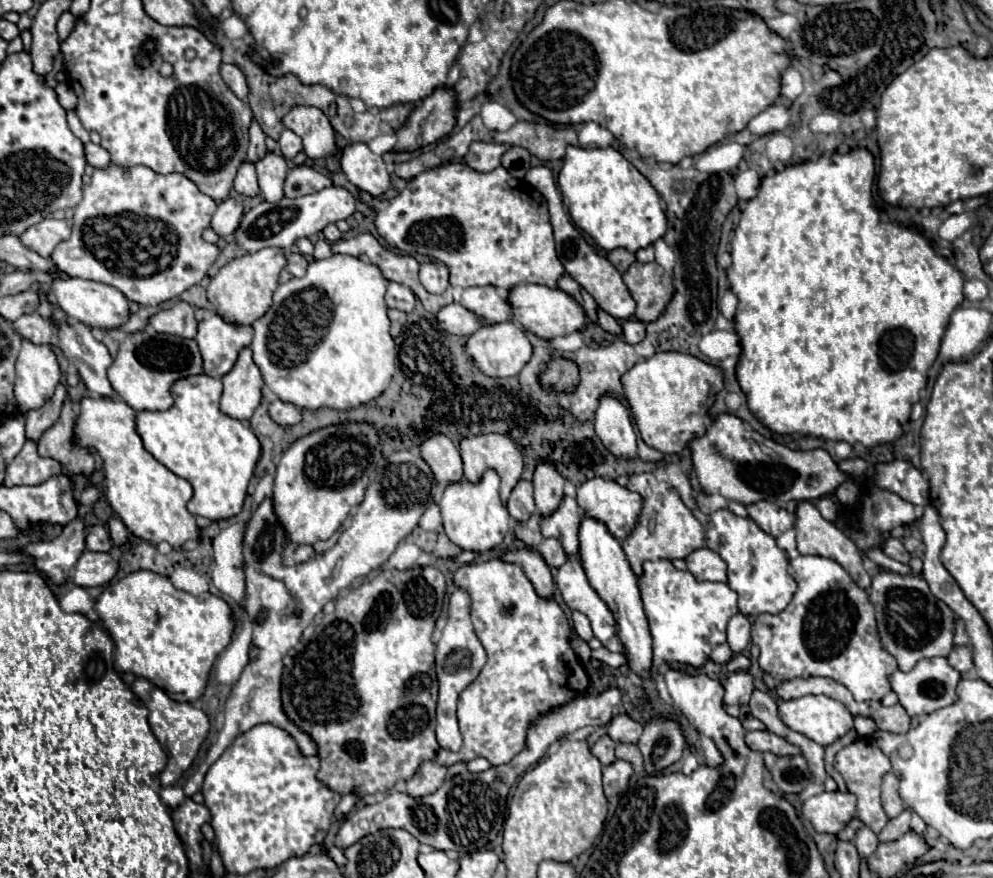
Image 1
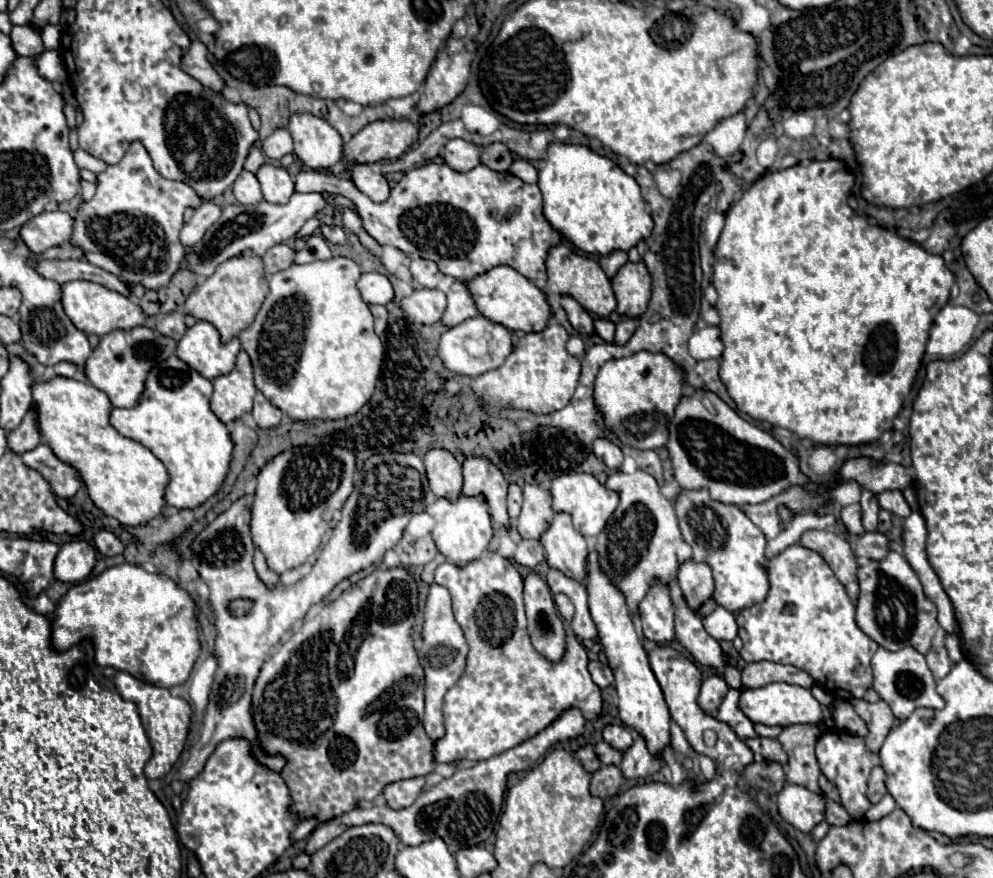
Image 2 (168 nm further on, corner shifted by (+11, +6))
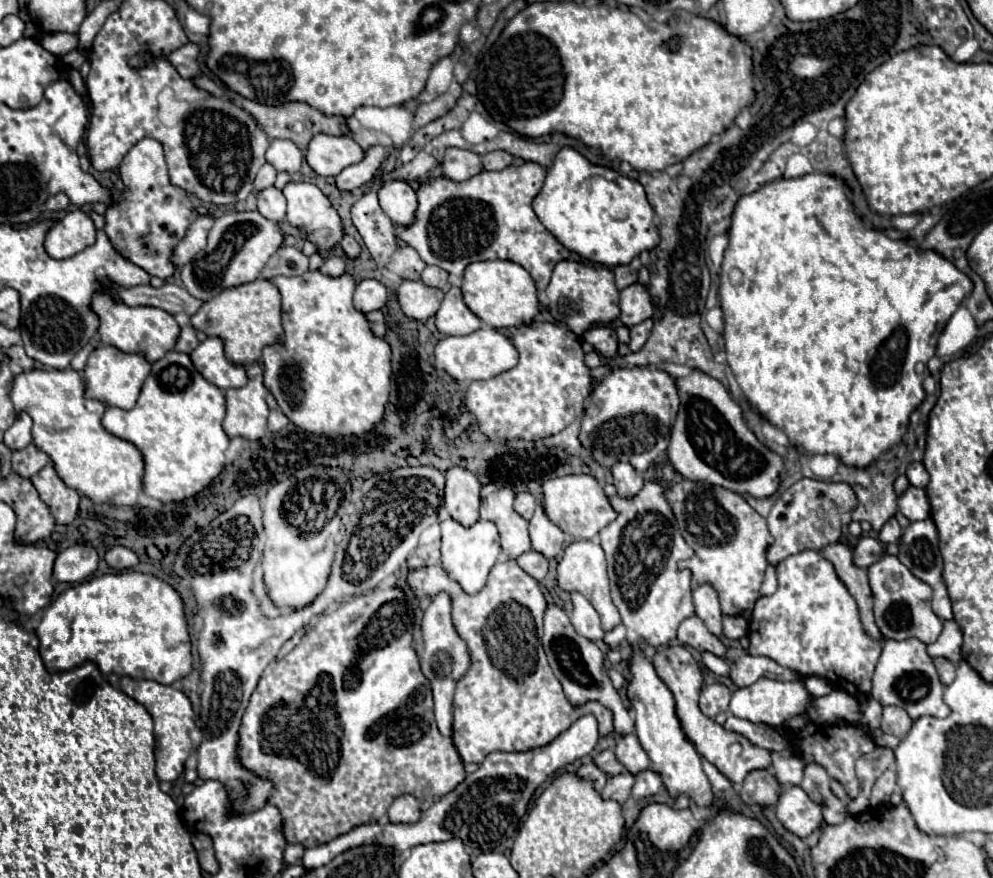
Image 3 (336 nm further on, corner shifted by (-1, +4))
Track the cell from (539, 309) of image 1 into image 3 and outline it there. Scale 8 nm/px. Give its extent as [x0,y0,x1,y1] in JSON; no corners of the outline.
[462,260,540,328]

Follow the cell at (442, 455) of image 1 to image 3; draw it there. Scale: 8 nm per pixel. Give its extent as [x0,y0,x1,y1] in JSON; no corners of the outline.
[444,466,480,524]

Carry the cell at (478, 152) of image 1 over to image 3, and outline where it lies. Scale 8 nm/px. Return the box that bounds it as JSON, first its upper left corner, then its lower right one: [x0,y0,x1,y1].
[442,148,482,182]

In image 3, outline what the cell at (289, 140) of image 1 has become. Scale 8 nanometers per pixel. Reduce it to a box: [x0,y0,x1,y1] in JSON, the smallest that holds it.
[266,140,302,174]

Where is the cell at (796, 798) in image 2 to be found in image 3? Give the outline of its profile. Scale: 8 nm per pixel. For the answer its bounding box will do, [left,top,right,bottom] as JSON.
[776,786,824,838]

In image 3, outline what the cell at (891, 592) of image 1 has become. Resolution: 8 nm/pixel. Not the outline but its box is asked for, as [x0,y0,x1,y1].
[868,554,944,644]

